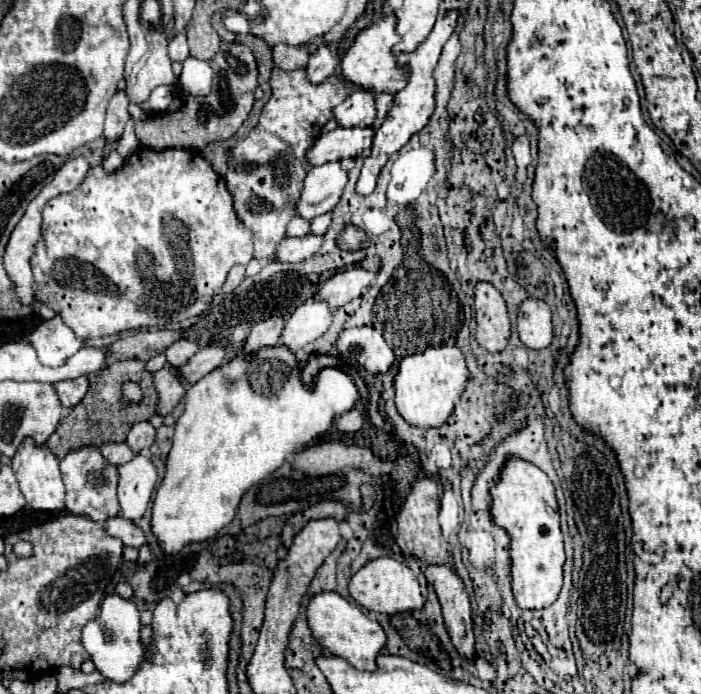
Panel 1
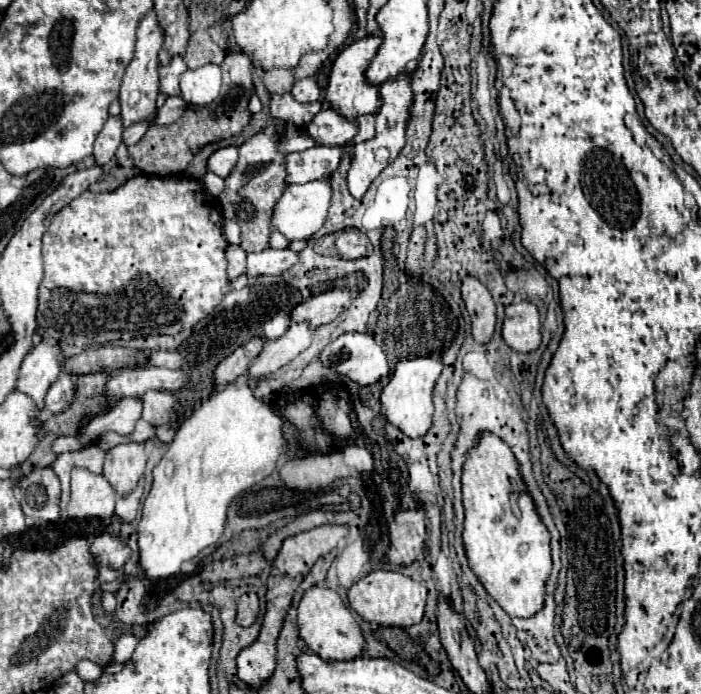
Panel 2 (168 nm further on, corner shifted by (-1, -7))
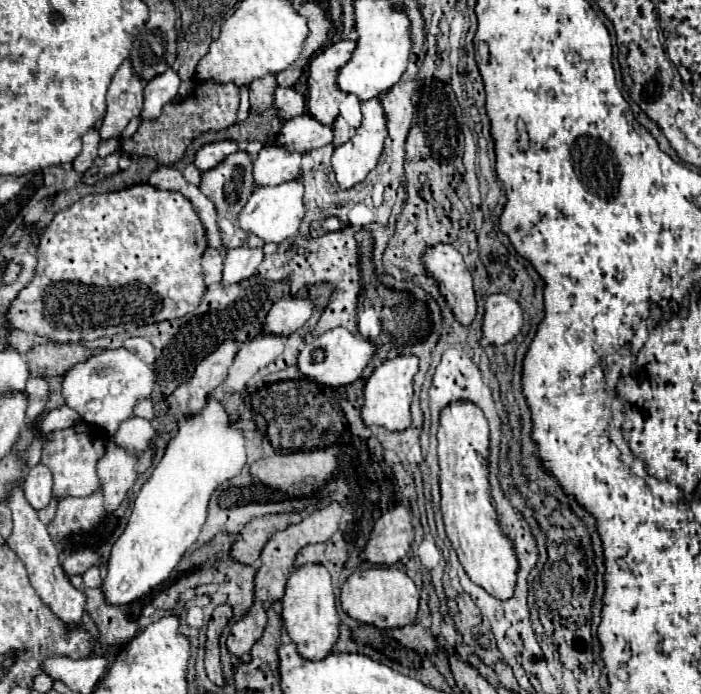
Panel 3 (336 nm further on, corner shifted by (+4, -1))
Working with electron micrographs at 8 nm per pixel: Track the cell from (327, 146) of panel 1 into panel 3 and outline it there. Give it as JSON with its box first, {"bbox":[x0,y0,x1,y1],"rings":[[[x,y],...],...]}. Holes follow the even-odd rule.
{"bbox":[254,145,300,185],"rings":[[[266,145],[254,159],[254,185],[280,185],[300,177],[300,153],[288,153],[282,147]]]}

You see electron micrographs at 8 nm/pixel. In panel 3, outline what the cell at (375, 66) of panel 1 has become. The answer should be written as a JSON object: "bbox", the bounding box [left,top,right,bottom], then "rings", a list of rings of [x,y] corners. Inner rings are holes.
{"bbox":[308,41,356,125],"rings":[[[338,41],[322,49],[308,67],[308,113],[320,123],[332,125],[338,117],[338,105],[346,97],[336,85],[336,75],[348,63],[356,43]]]}

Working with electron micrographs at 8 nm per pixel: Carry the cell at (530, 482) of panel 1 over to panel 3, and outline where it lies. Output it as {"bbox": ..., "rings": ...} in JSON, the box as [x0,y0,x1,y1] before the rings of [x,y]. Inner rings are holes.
{"bbox":[438,399,518,599],"rings":[[[458,399],[440,411],[438,427],[440,463],[440,507],[446,535],[470,579],[498,599],[510,599],[516,585],[518,561],[510,539],[498,525],[492,499],[488,495],[488,421],[482,409],[466,399]]]}

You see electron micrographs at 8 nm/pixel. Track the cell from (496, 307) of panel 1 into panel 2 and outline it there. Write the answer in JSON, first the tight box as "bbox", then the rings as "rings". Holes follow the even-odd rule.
{"bbox":[461,277,497,343],"rings":[[[465,277],[461,285],[461,297],[471,315],[473,333],[477,343],[489,343],[497,325],[497,307],[489,289],[475,277]]]}

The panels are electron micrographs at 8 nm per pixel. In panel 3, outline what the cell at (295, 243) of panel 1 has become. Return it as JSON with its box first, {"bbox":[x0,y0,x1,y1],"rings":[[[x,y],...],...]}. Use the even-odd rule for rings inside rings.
{"bbox":[220,247,264,287],"rings":[[[248,247],[228,249],[224,257],[224,271],[220,285],[230,287],[252,277],[262,259],[264,259],[262,249],[248,249]]]}

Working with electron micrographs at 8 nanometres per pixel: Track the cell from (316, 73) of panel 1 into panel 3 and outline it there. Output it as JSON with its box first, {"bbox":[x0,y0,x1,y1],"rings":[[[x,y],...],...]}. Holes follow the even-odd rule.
{"bbox":[274,87,304,119],"rings":[[[278,87],[274,91],[274,107],[280,119],[294,119],[294,115],[304,113],[304,97],[292,87]]]}

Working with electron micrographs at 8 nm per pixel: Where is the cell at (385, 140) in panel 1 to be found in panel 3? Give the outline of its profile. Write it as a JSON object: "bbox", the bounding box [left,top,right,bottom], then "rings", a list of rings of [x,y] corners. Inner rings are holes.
{"bbox":[332,97,386,189],"rings":[[[374,97],[374,99],[362,103],[362,125],[356,129],[356,135],[350,141],[346,141],[344,145],[334,149],[332,169],[334,169],[340,189],[352,189],[356,183],[366,179],[366,175],[378,163],[378,157],[384,147],[384,139],[386,139],[386,117],[384,117],[384,109],[382,109],[380,99]]]}

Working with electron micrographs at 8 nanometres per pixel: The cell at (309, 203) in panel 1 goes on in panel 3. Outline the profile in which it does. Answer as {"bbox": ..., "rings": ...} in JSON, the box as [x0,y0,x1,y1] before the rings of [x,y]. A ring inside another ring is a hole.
{"bbox":[238,181,304,243],"rings":[[[290,181],[290,183],[282,183],[276,187],[258,187],[246,207],[242,207],[242,211],[238,213],[238,223],[246,233],[252,233],[256,237],[260,237],[264,243],[282,243],[284,239],[288,239],[290,235],[294,235],[304,219],[304,187],[300,181]]]}

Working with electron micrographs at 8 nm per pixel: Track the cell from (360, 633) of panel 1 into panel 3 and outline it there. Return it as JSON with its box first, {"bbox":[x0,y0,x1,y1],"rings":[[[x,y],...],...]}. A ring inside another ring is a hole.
{"bbox":[282,563,340,661],"rings":[[[306,563],[296,567],[296,571],[292,571],[292,575],[286,581],[286,593],[282,597],[282,623],[288,637],[296,643],[300,657],[308,661],[318,661],[332,651],[338,639],[340,619],[332,595],[330,573],[324,569],[324,565]]]}

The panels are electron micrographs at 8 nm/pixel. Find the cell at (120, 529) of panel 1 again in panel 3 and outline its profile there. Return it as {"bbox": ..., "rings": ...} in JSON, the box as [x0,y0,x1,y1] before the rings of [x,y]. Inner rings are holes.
{"bbox":[60,549,100,577],"rings":[[[84,549],[84,551],[70,553],[60,565],[66,571],[66,577],[72,577],[72,575],[82,575],[88,567],[98,565],[98,563],[100,563],[98,553],[94,553],[92,549]]]}

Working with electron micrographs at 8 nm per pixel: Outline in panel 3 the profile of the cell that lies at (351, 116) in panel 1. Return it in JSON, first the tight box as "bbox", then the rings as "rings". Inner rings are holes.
{"bbox":[276,115,332,153],"rings":[[[298,115],[288,123],[284,123],[276,139],[278,147],[286,147],[286,151],[302,151],[302,153],[324,147],[328,143],[332,143],[332,129],[318,123],[310,115]]]}

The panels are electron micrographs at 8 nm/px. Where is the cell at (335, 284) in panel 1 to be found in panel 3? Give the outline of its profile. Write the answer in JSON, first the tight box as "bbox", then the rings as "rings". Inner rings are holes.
{"bbox":[262,297,312,335],"rings":[[[282,297],[272,305],[270,313],[266,315],[262,331],[268,335],[290,335],[300,329],[312,317],[312,313],[312,301]]]}

